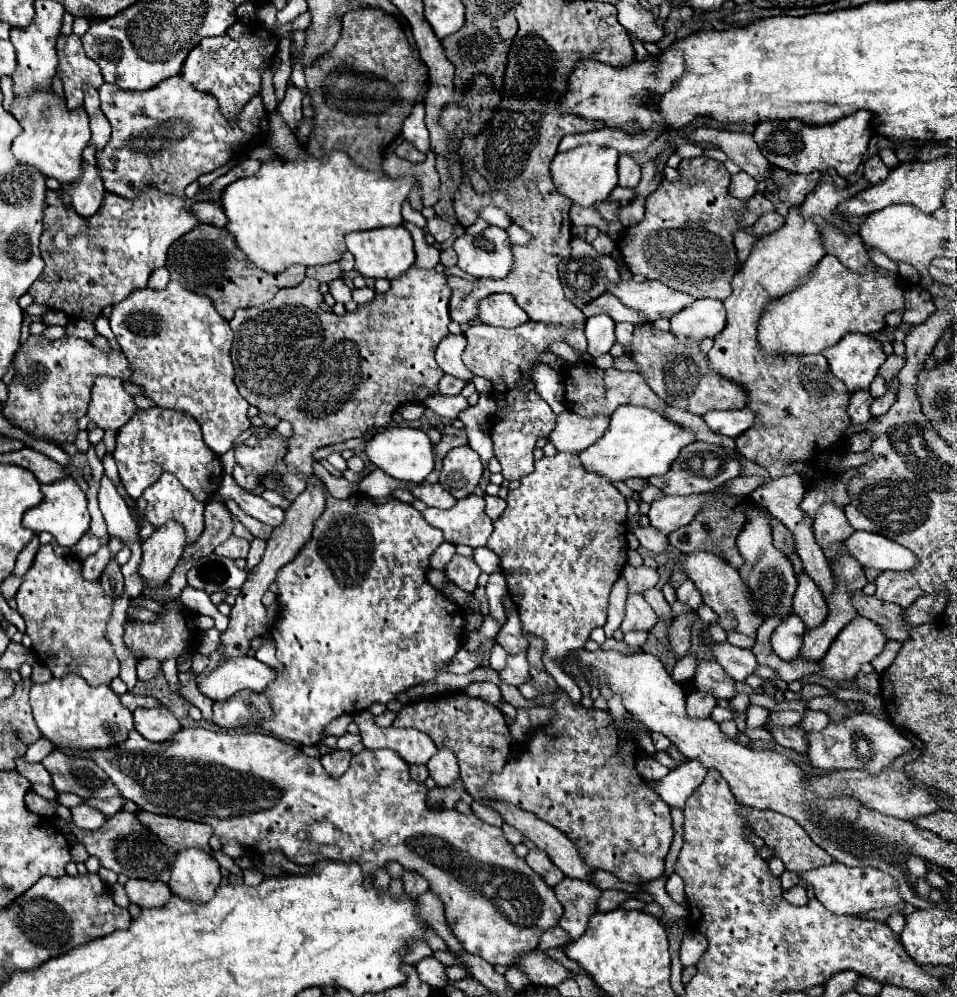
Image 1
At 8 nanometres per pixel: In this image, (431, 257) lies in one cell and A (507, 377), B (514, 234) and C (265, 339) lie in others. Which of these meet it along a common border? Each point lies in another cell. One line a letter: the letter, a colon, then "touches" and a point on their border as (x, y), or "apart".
A: apart
B: apart
C: touches (422, 268)

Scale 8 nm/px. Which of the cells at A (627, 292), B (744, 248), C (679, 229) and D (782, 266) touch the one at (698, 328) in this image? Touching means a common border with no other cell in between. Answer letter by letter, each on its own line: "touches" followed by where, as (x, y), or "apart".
A: touches (681, 309)
B: apart
C: touches (709, 297)
D: touches (725, 320)

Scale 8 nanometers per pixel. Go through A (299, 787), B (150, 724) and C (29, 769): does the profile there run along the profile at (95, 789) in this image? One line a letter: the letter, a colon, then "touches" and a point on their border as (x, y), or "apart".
A: touches (97, 766)
B: apart
C: touches (47, 772)

